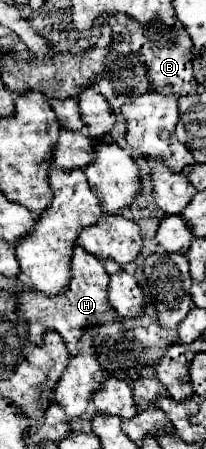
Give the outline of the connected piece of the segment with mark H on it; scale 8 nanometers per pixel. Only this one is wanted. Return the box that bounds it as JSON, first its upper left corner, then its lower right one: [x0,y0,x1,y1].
[18,246,122,356]

